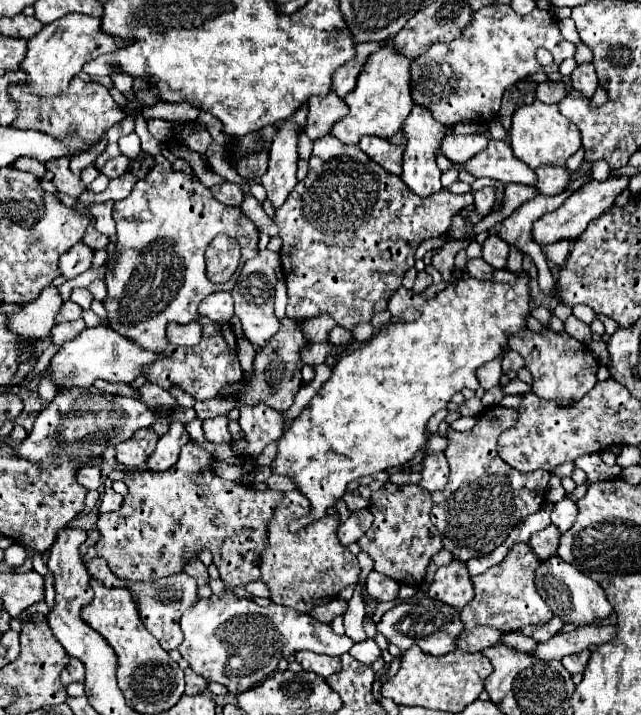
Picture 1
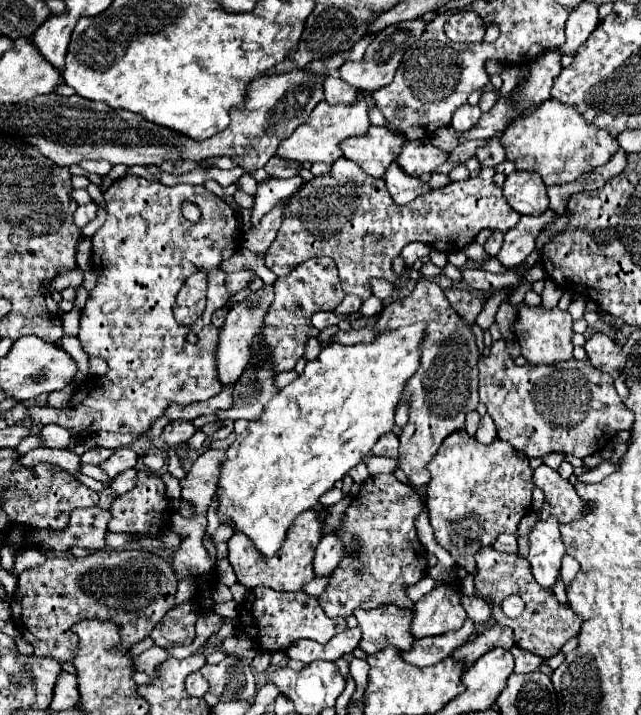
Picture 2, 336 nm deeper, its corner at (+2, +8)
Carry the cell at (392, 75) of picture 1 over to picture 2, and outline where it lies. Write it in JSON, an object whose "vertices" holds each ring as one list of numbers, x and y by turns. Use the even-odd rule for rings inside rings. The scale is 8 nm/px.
{"vertices":[[361,93,361,99,359,99,357,105,329,105,329,103,321,101,311,111,307,121,301,123,291,137,281,141,281,145,279,145,275,155,279,159,295,161,295,163,305,163,305,161,309,161,309,163,317,163,317,161,333,163,333,161,337,161,343,155,341,149,339,149,339,143,343,139,347,139,347,137,365,133,365,129,369,125,371,123,369,123,369,115,367,115,367,101,365,101,363,93]]}

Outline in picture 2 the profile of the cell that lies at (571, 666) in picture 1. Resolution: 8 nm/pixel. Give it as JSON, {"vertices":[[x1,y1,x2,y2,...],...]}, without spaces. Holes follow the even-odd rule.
{"vertices":[[513,647,513,649,511,649,511,653,513,653,513,657,515,657,515,667,513,667,513,671,515,671,515,673,531,673,531,671,537,671,537,667,539,667,541,663,547,663,545,659,533,657,533,653,525,653,525,651,517,649,517,647]]}

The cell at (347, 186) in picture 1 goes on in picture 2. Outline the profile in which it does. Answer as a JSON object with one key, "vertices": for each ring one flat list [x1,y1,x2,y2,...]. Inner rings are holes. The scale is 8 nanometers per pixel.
{"vertices":[[341,157,331,165,329,175,303,183,291,197,277,239,265,253,265,265,275,275,283,277,303,261,327,255,339,269,343,291,365,301,371,297,371,277,381,277,391,283,399,281,391,269,391,261,413,241,421,241,445,253,457,253,469,245,481,229,497,229,503,233,513,229,521,215,509,207,501,187,493,183,493,175,495,169,483,167,473,179,431,189,417,197,415,203,399,207,393,205,383,179,361,173,353,161]]}

